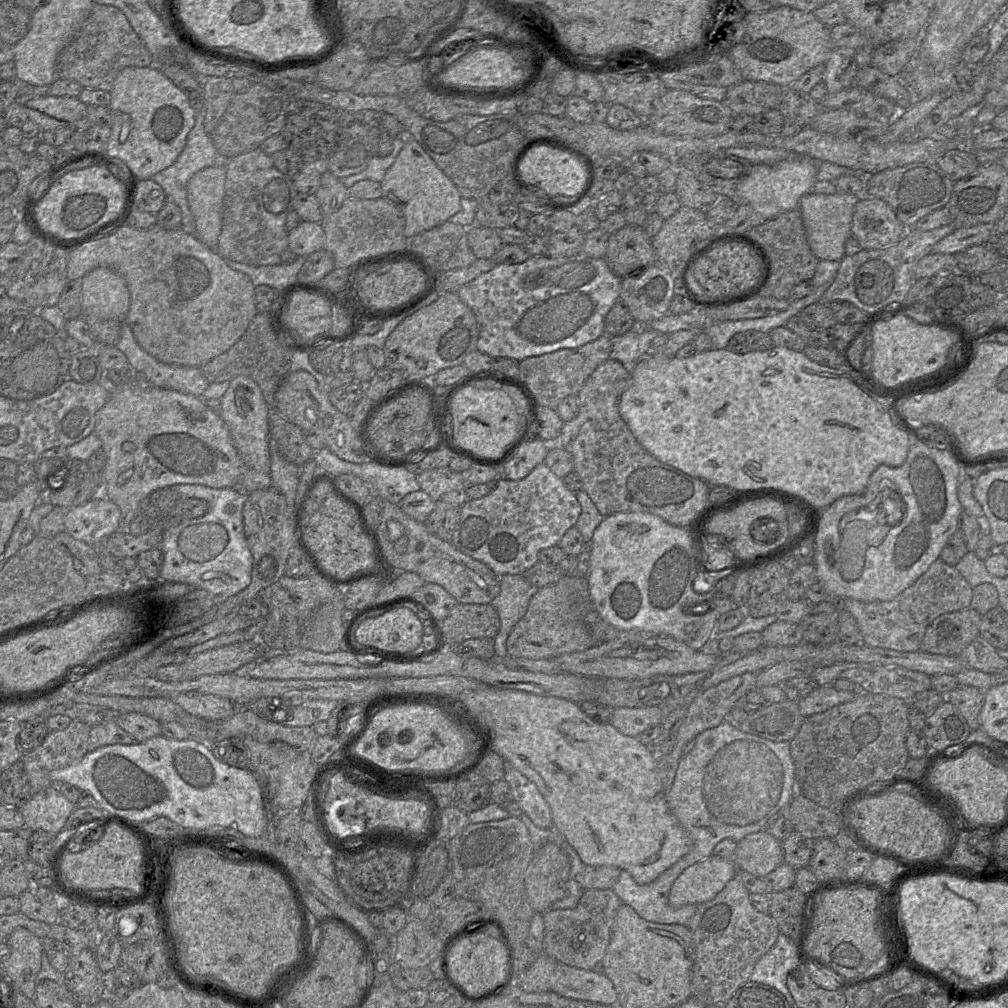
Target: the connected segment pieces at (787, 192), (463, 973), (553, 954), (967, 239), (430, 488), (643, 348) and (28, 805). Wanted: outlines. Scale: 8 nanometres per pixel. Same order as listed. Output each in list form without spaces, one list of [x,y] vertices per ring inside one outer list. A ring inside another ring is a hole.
[[[789,158],[777,164],[753,164],[735,189],[736,204],[747,203],[765,217],[765,221],[778,214],[798,209],[802,196],[813,192],[817,181],[817,162],[810,158]]]
[[[486,933],[465,937],[457,941],[448,955],[448,971],[451,978],[468,993],[483,996],[499,987],[507,973],[508,955],[503,944]]]
[[[612,889],[585,890],[573,909],[548,909],[542,914],[545,929],[543,953],[558,963],[604,974],[602,959],[611,938],[611,929],[622,901]]]
[[[980,224],[968,228],[955,229],[934,245],[931,253],[955,255],[965,249],[985,244],[990,236],[993,224]]]
[[[434,468],[416,475],[420,489],[434,501],[439,501],[446,492],[454,489],[465,489],[461,473],[446,468]]]
[[[635,322],[630,331],[612,337],[610,359],[631,367],[649,352],[652,340],[660,334],[663,333],[649,329],[649,324],[636,324]]]
[[[57,784],[33,794],[20,808],[24,826],[34,830],[44,830],[52,834],[60,832],[76,803],[70,802],[59,790]]]

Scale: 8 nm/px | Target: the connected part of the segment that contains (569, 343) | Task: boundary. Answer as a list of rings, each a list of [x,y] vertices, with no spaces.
[[[582,252],[566,257],[538,255],[530,256],[527,260],[518,264],[496,264],[490,271],[481,274],[471,282],[458,288],[456,294],[473,311],[476,317],[479,326],[476,350],[492,358],[510,358],[520,362],[526,358],[540,356],[561,349],[579,348],[602,336],[605,333],[605,317],[613,305],[620,300],[622,279],[624,278],[619,278],[610,270],[604,258],[590,257]]]

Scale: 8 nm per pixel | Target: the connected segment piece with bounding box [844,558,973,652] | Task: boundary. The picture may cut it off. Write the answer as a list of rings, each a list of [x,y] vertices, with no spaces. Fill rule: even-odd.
[[[938,558],[927,571],[896,598],[884,602],[845,599],[845,609],[853,615],[862,635],[862,643],[901,652],[920,650],[928,626],[940,615],[970,607],[973,587],[958,572]]]

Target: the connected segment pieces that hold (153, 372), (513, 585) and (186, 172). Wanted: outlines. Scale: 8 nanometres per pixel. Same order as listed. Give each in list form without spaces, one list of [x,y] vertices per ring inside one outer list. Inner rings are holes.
[[[121,322],[120,337],[115,345],[127,357],[135,373],[143,373],[145,382],[203,398],[209,381],[199,367],[167,364],[146,352],[136,341],[131,327]]]
[[[505,574],[500,578],[500,593],[491,604],[500,618],[500,630],[494,638],[495,654],[507,656],[506,641],[516,623],[525,615],[532,596],[539,587],[522,574]]]
[[[204,100],[204,106],[196,113],[196,120],[194,127],[188,133],[186,144],[181,151],[175,162],[168,168],[158,172],[151,179],[159,184],[165,194],[167,195],[168,201],[173,201],[181,210],[182,223],[181,229],[188,234],[196,236],[196,223],[193,214],[189,208],[187,200],[187,184],[190,178],[198,171],[218,165],[221,161],[228,161],[222,159],[217,152],[214,143],[209,134],[207,134],[203,127],[204,117],[206,115],[206,103]]]

